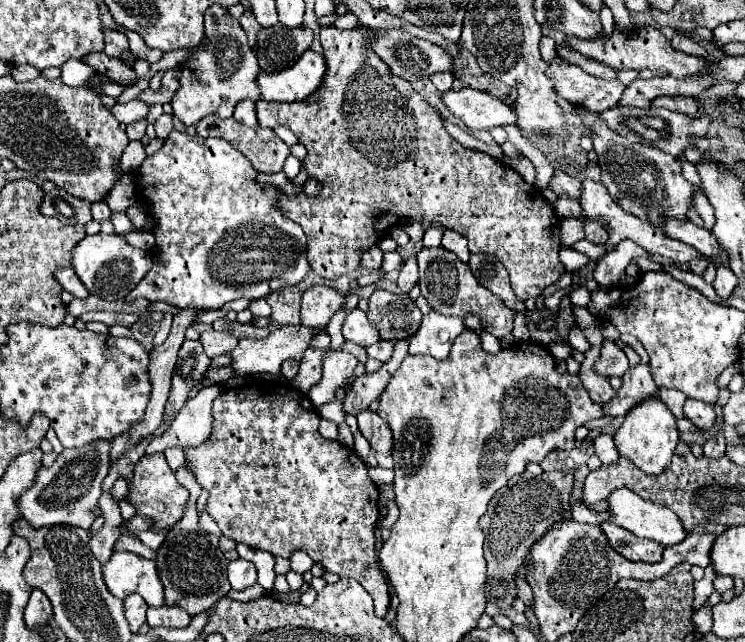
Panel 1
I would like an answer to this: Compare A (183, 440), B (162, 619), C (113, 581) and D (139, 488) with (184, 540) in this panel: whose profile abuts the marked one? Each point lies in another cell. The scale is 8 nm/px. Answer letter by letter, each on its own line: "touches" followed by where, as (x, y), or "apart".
A: apart
B: touches (180, 607)
C: touches (161, 581)
D: touches (182, 514)

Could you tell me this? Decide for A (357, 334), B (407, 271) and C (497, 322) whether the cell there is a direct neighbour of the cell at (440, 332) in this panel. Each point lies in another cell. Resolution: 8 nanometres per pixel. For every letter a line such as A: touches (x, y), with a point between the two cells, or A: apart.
A: apart
B: apart
C: touches (446, 314)

